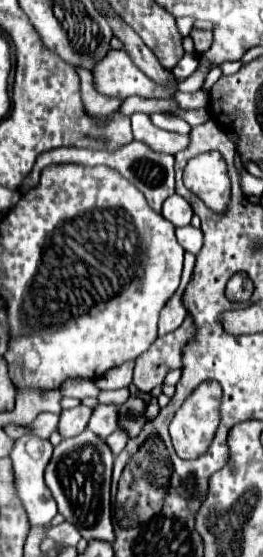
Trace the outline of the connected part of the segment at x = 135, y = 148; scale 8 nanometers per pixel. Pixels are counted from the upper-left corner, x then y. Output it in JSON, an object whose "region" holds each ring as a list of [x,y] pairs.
{"region":[[[130,142],[126,146],[122,146],[122,150],[118,150],[118,154],[102,154],[100,150],[50,150],[46,154],[38,156],[38,162],[34,164],[34,170],[28,174],[26,182],[22,184],[24,192],[30,192],[32,188],[38,186],[40,174],[46,166],[50,164],[82,164],[82,166],[108,166],[112,170],[116,170],[120,176],[130,176],[130,182],[148,198],[148,204],[160,212],[162,202],[174,194],[174,156],[170,154],[162,154],[152,150],[148,144],[144,142]]]}

